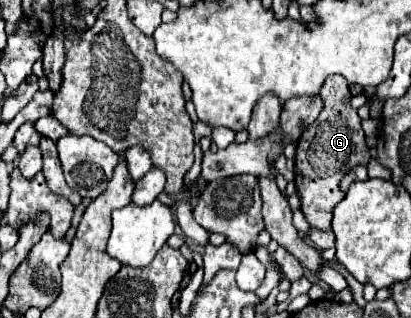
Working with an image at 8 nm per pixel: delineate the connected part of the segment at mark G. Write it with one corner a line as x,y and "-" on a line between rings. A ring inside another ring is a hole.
332,75
322,85
320,97
324,101
322,113
312,123
314,135
308,131
298,141
296,149
296,189
302,199
302,213
314,229
332,229
332,209
344,197
340,189
340,179
356,165
366,165
370,153
364,141
364,131
360,127
360,117
350,105
350,89
346,79

